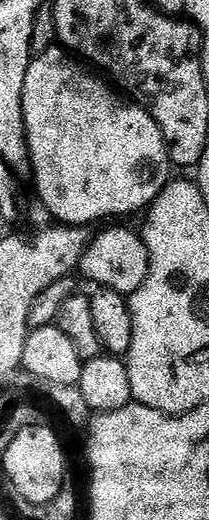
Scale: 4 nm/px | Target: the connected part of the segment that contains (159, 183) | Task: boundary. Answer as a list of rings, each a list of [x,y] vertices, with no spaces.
[[[53,47],[44,53],[34,54],[31,58],[29,71],[25,75],[23,110],[25,111],[25,127],[27,128],[27,142],[29,143],[29,151],[31,152],[33,178],[35,177],[36,183],[39,184],[40,191],[47,193],[45,201],[50,208],[54,220],[64,225],[90,226],[92,224],[91,221],[103,221],[106,217],[123,217],[126,213],[137,212],[138,209],[140,211],[146,210],[151,202],[157,199],[159,192],[167,186],[168,181],[172,180],[173,177],[173,173],[171,173],[173,172],[173,166],[171,164],[169,146],[163,137],[163,132],[159,130],[158,123],[152,119],[150,113],[142,105],[124,99],[102,76],[99,76],[99,78],[94,77],[94,75],[99,76],[92,72],[86,64],[76,60],[68,50],[62,47]]]

